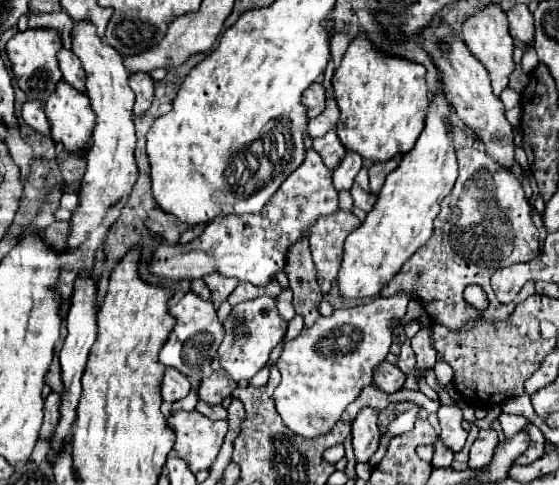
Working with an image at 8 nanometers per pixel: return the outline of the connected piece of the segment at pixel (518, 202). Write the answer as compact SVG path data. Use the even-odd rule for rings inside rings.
M460 148L456 150L456 158L460 174L452 192L442 200L440 214L434 222L434 236L402 266L380 296L388 298L396 292L416 294L434 324L444 324L460 332L462 326L476 318L508 320L514 308L498 302L490 288L490 276L498 268L532 260L540 252L540 236L520 180L510 170L500 168L486 152L476 148ZM468 284L478 284L488 294L490 306L484 312L472 309L464 300L462 292Z

